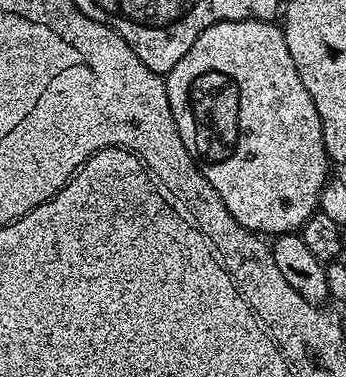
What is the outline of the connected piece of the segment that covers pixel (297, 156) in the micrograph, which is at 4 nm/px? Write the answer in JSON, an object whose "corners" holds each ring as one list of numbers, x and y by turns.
{"corners":[[249,18,243,22,217,22,212,24,202,33,196,40,196,44,192,44,192,48,188,48,188,53,184,55,184,60,180,60,180,64,176,64,176,68,172,68,170,74,165,75,166,91,168,92,168,104,172,108,172,116,176,120,176,128,180,132,180,140,184,140,184,148,194,158,194,163,200,168,200,172,204,172,204,176,208,180,208,184,212,184,212,188,216,188,216,192,220,192,220,200,224,200,224,208,228,208,228,212,232,212,232,216,236,216,236,220,245,230,253,230,259,235,277,236,280,234,292,234,301,231,302,225,318,210,318,201,320,200,320,192,324,188,328,177,328,159,326,157,326,149,324,148,324,136,322,135,322,125,320,124,320,116,316,112,316,104,312,104,312,96,308,96,308,88,304,88,304,80,300,80,300,72,296,72,296,64,292,60,292,52,288,52,288,44,286,36,281,25,274,22,257,22]]}

